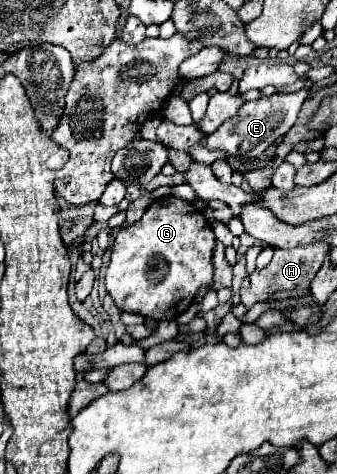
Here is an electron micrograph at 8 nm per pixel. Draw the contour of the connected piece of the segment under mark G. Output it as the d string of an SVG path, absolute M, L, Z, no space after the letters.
M174 195L156 199L138 223L118 231L112 247L112 261L106 269L106 279L104 279L106 291L114 299L120 311L138 313L154 321L164 321L164 319L172 321L192 305L200 287L212 285L214 245L216 245L216 237L200 209Z

